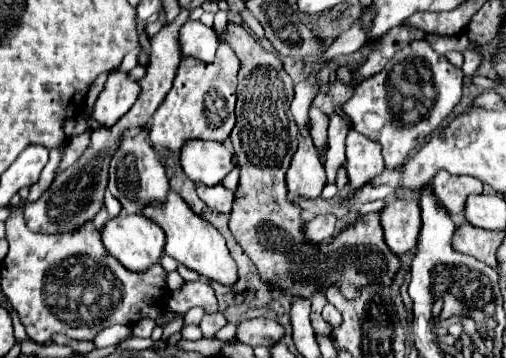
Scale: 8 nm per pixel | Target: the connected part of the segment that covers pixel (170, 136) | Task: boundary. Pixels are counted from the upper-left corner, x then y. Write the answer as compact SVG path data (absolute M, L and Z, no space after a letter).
M224 40L219 44L215 62L181 60L173 88L153 114L153 126L149 128L149 140L153 146L165 146L175 152L181 150L189 138L223 142L235 126L235 88L237 88L239 58Z

